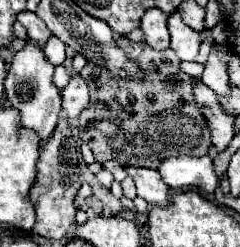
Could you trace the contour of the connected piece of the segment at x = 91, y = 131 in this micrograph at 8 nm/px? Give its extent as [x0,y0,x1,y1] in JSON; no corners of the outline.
[76,35,212,169]

